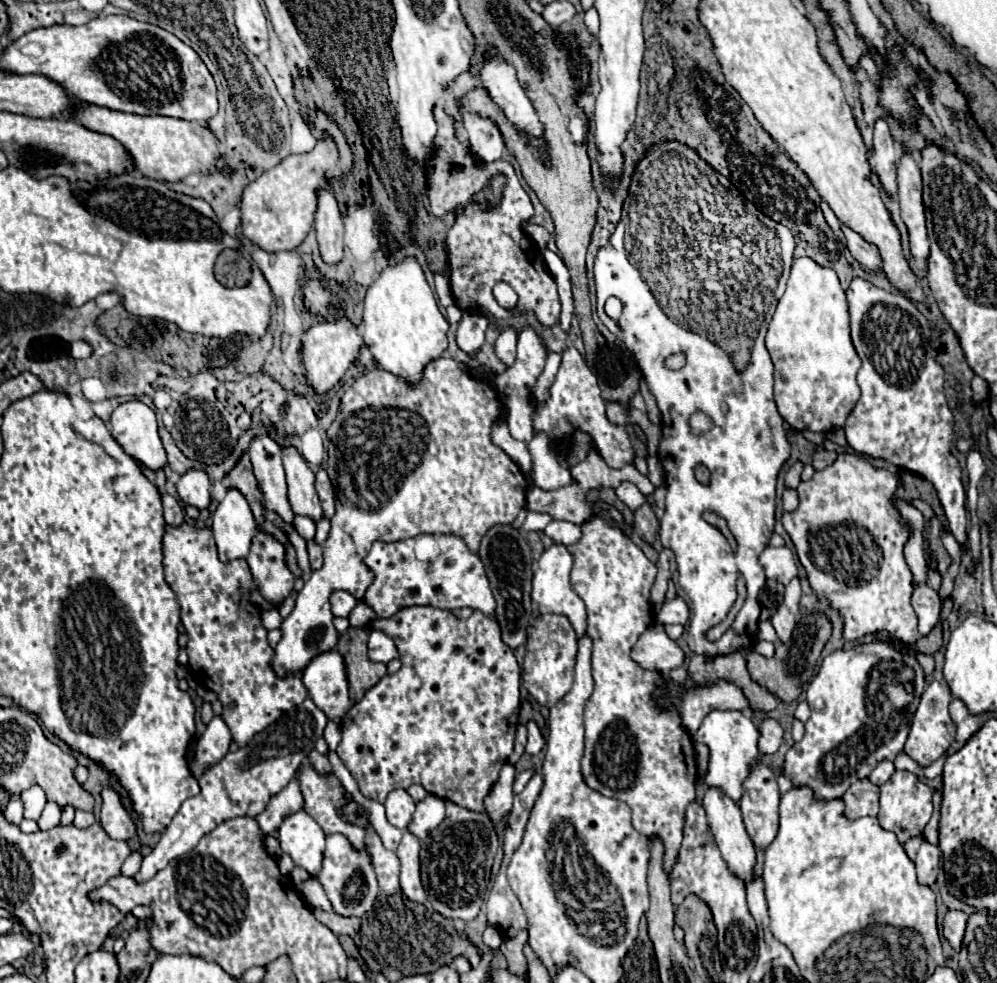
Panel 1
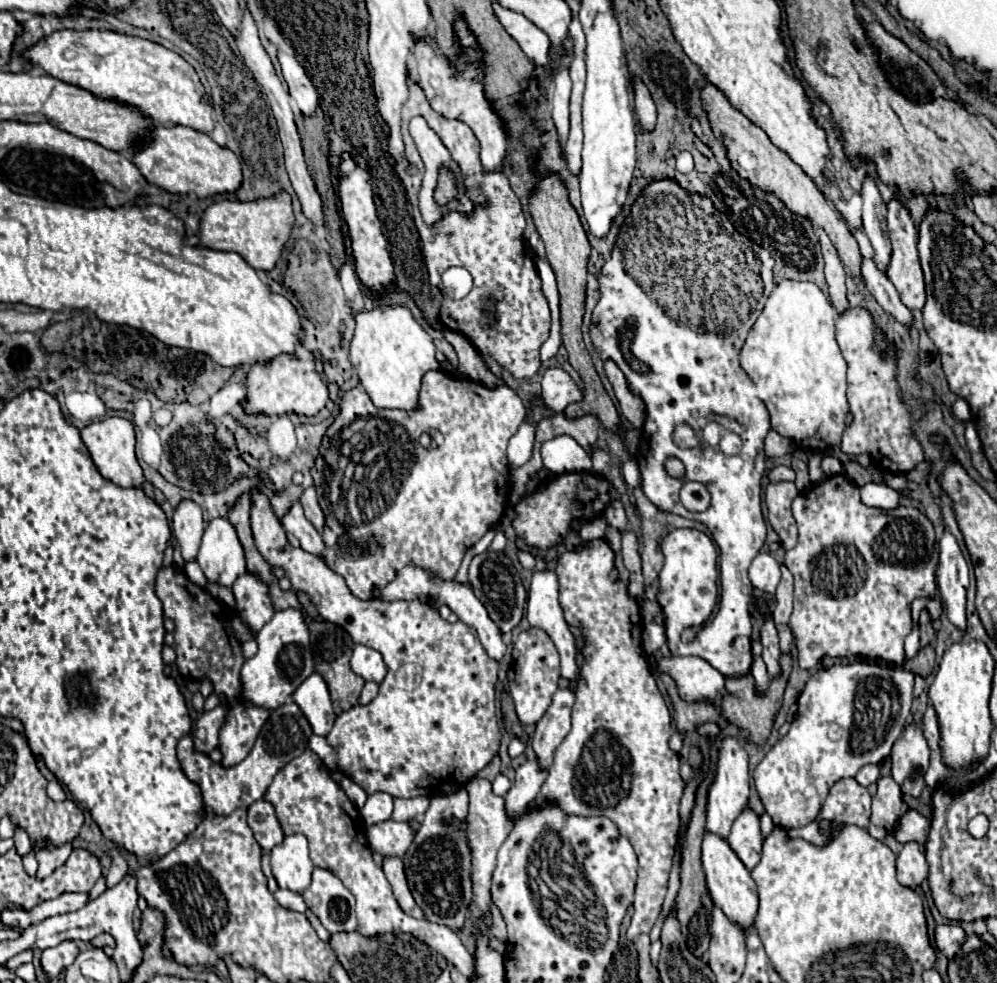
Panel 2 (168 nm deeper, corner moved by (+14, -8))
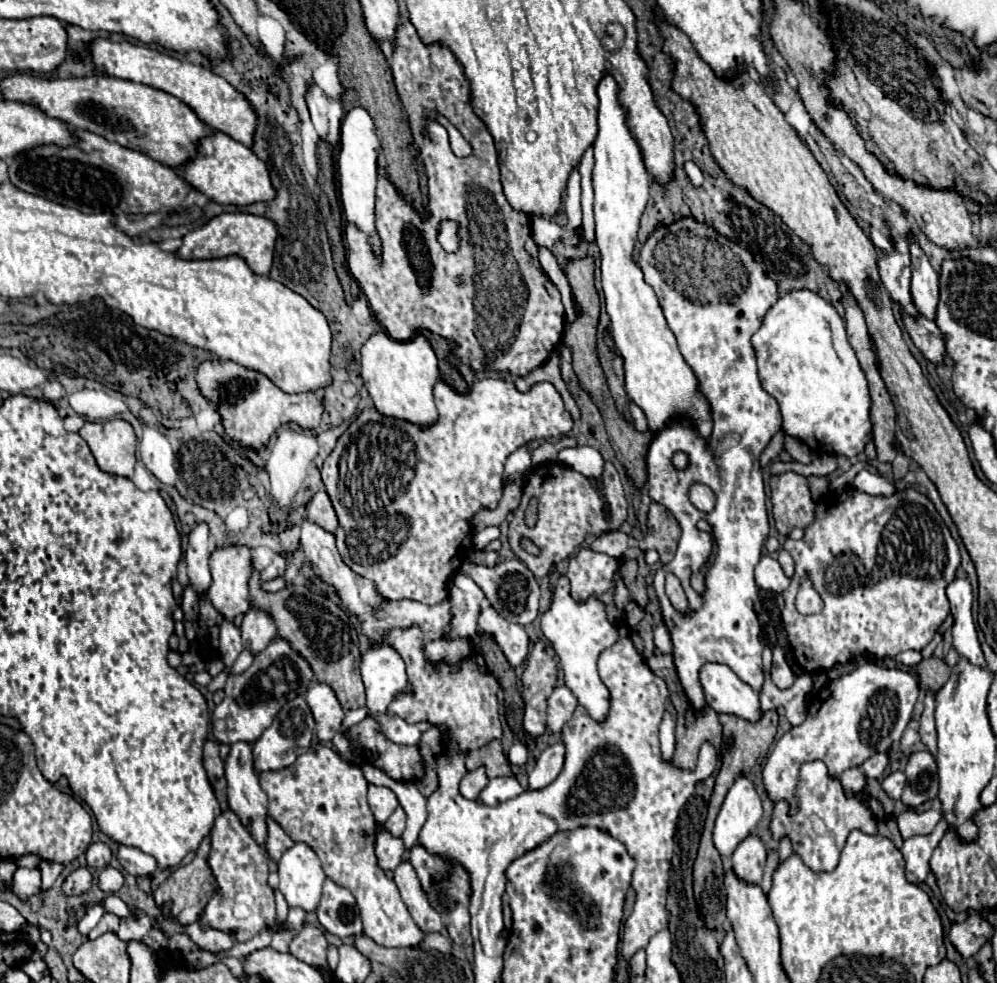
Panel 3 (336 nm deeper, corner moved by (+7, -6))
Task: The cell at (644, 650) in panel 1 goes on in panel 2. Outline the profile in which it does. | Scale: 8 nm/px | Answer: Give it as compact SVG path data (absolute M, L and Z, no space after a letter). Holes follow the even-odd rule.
M654 657L656 671L670 675L682 699L686 701L720 701L724 675L700 657Z

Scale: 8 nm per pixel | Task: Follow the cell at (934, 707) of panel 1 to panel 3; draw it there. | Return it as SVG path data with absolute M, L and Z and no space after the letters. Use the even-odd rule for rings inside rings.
M929 751L913 753L905 767L907 785L903 791L903 805L907 807L919 807L925 801L937 799L937 763L935 757Z

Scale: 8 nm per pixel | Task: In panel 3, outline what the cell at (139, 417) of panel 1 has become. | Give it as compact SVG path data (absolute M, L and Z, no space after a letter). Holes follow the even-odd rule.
M123 419L91 423L87 421L79 435L87 441L97 465L105 473L133 477L137 437L133 427Z

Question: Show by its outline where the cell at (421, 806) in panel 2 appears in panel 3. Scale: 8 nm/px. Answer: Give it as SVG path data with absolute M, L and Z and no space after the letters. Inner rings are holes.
M397 807L395 813L385 823L379 825L379 831L381 831L381 827L385 827L385 831L389 831L391 835L399 837L403 833L403 829L405 829L405 819L407 819L407 815L405 815L403 807Z

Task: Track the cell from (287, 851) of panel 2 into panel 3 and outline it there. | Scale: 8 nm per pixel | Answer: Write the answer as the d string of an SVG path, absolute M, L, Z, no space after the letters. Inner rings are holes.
M295 843L279 861L279 891L289 907L315 911L321 899L325 873L315 851L305 843Z

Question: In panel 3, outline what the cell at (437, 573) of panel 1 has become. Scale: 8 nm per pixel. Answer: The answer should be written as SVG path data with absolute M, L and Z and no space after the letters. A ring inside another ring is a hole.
M485 607L479 615L479 629L483 633L489 633L497 641L513 667L521 667L525 663L531 641L521 625L509 623L493 607Z

